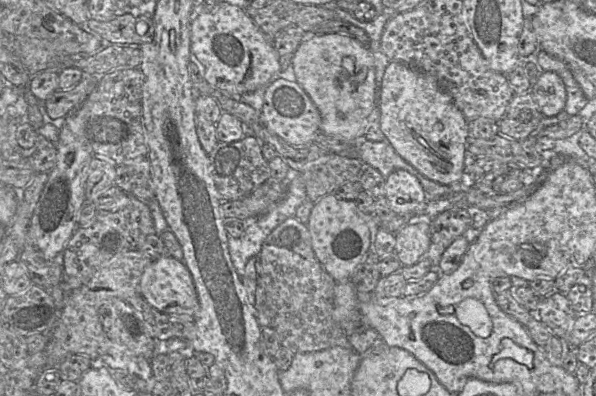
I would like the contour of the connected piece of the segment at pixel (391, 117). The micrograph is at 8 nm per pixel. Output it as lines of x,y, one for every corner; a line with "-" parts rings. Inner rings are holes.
390,61
382,79
379,107
381,130
406,162
426,178
440,184
449,185
461,179
469,137
468,120
434,76
402,62

